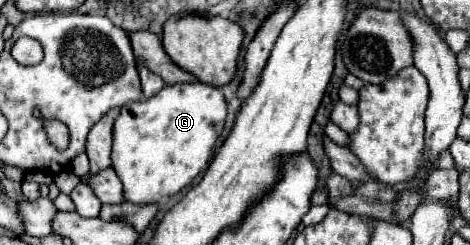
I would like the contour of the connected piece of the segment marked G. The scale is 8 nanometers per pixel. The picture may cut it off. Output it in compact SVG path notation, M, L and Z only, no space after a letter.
M193 81L179 85L165 85L157 95L145 101L129 103L121 109L121 115L113 127L113 169L117 171L125 199L133 203L157 203L161 197L179 193L189 185L203 169L207 169L209 159L215 153L215 143L225 127L227 101L219 87Z

